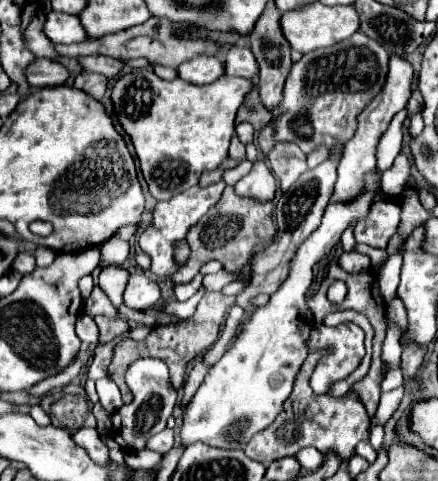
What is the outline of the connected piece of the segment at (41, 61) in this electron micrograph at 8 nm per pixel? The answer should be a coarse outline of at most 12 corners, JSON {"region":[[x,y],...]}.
{"region":[[36,58],[24,70],[32,88],[58,86],[68,70],[48,58]]}

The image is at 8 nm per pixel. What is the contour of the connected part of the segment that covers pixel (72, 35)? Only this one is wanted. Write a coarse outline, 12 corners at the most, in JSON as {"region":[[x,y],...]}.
{"region":[[50,12],[44,34],[54,44],[86,40],[78,16]]}

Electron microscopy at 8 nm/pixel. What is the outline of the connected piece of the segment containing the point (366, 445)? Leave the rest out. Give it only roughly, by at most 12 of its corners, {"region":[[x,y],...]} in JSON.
{"region":[[360,442],[356,455],[364,457],[370,464],[377,453],[370,442]]}

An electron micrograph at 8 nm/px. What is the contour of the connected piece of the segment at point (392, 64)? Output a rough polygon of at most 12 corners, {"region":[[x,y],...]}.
{"region":[[390,54],[382,92],[358,114],[332,200],[362,192],[376,140],[410,98],[412,70]]}

